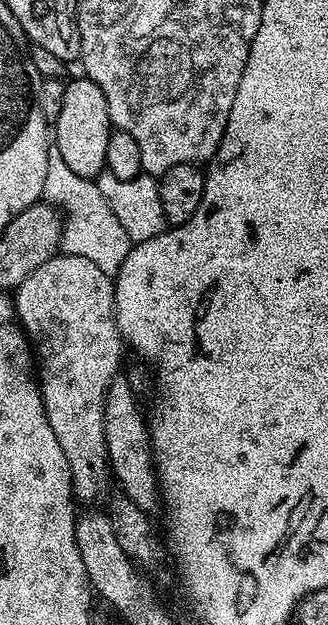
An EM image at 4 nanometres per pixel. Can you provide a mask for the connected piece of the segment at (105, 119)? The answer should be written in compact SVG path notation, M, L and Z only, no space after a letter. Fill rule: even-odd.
M88 78L69 80L65 86L62 106L55 112L57 118L57 136L55 132L55 147L63 154L63 162L75 170L83 178L92 180L105 171L107 158L107 138L111 131L107 98L103 98L103 90L97 83Z

